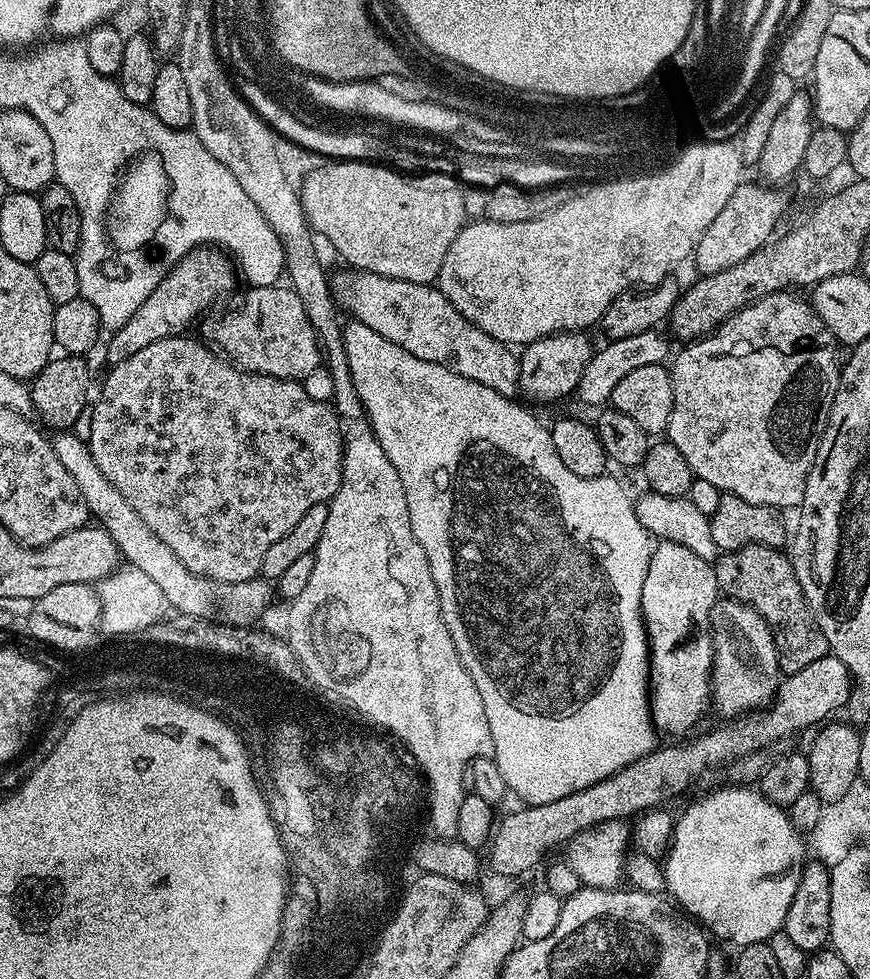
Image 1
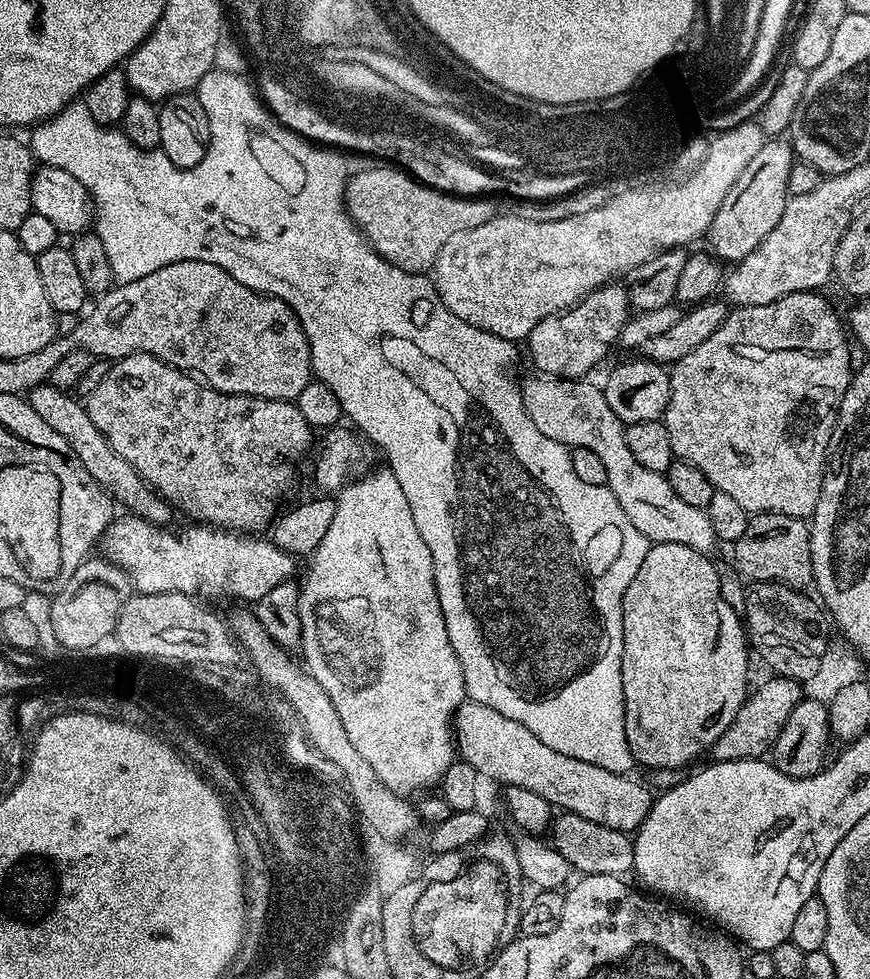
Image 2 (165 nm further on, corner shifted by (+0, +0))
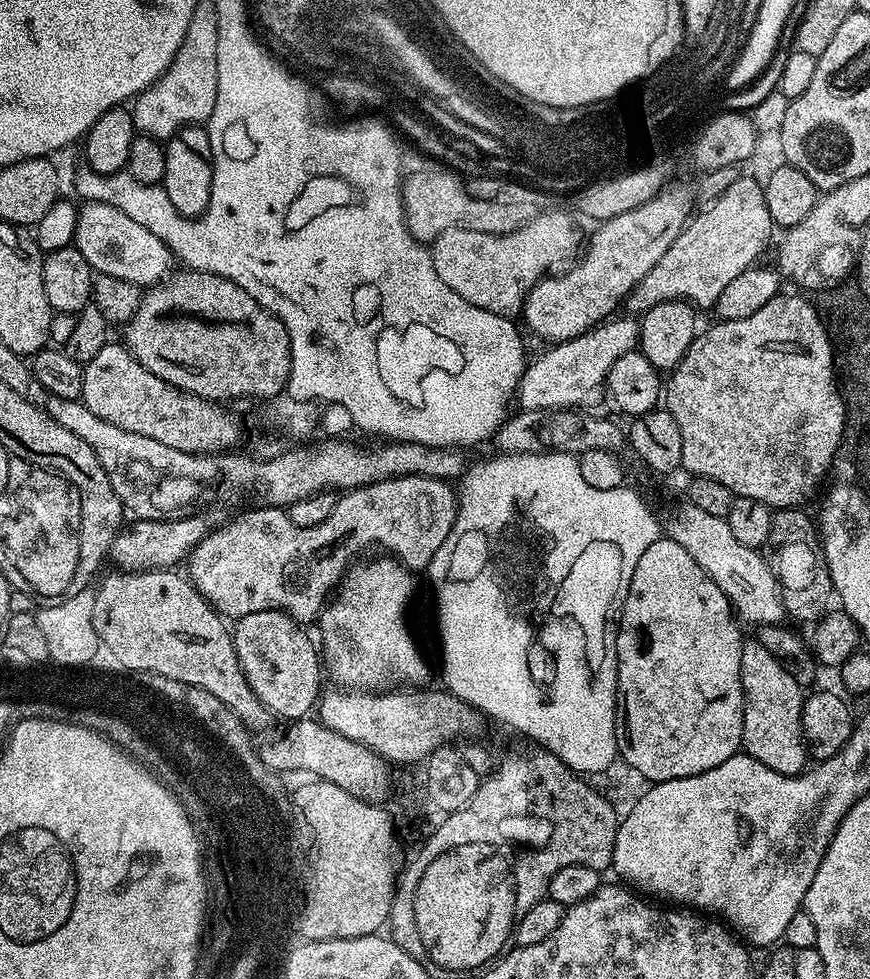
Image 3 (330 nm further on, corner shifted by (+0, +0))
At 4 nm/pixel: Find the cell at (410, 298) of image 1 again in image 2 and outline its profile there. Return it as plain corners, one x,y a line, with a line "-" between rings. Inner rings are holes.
532,374
528,381
523,381
520,393
526,406
526,414
530,414
530,422
546,434
546,438
554,438
569,450
585,448
598,454
599,460
606,469
607,487
618,498
618,506
622,506
622,514
652,544
678,542
682,546
690,546
694,550
708,554
718,544
714,534
714,526
710,526
707,511
698,506
689,506
682,502
674,490
670,490
667,475
654,470
646,470
634,454
630,454
630,446
626,446
625,424
610,410
610,402
606,402
604,389
599,383
591,384
591,379
562,380
549,378
543,374

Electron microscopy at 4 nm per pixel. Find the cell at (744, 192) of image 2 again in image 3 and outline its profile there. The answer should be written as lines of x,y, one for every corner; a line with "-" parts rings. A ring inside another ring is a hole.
748,174
741,175
730,190
698,212
685,224
678,238
674,238
670,250
654,262
654,270
634,286
626,301
629,313
643,314
671,300
687,300
697,309
711,309
718,302
718,294
722,294
722,290
726,290
742,270
759,261
756,259
763,254
774,233
761,181
751,180

